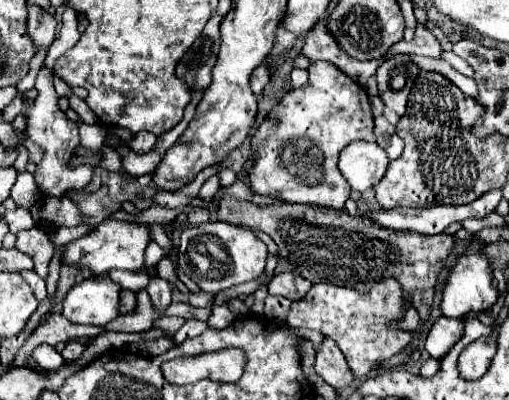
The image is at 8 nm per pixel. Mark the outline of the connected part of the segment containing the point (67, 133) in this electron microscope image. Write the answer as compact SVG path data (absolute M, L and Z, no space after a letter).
M46 65L40 67L40 73L36 77L36 89L38 89L38 97L32 105L32 109L28 111L28 125L26 125L26 135L38 143L44 149L44 157L42 163L36 167L36 183L38 189L44 197L62 197L68 189L78 189L78 187L86 187L92 179L94 169L90 165L78 165L76 169L68 167L68 159L72 157L74 149L78 147L80 139L78 139L78 127L74 121L70 121L66 117L64 111L60 111L58 107L58 99L60 95L56 93L52 79L50 79L50 71Z

